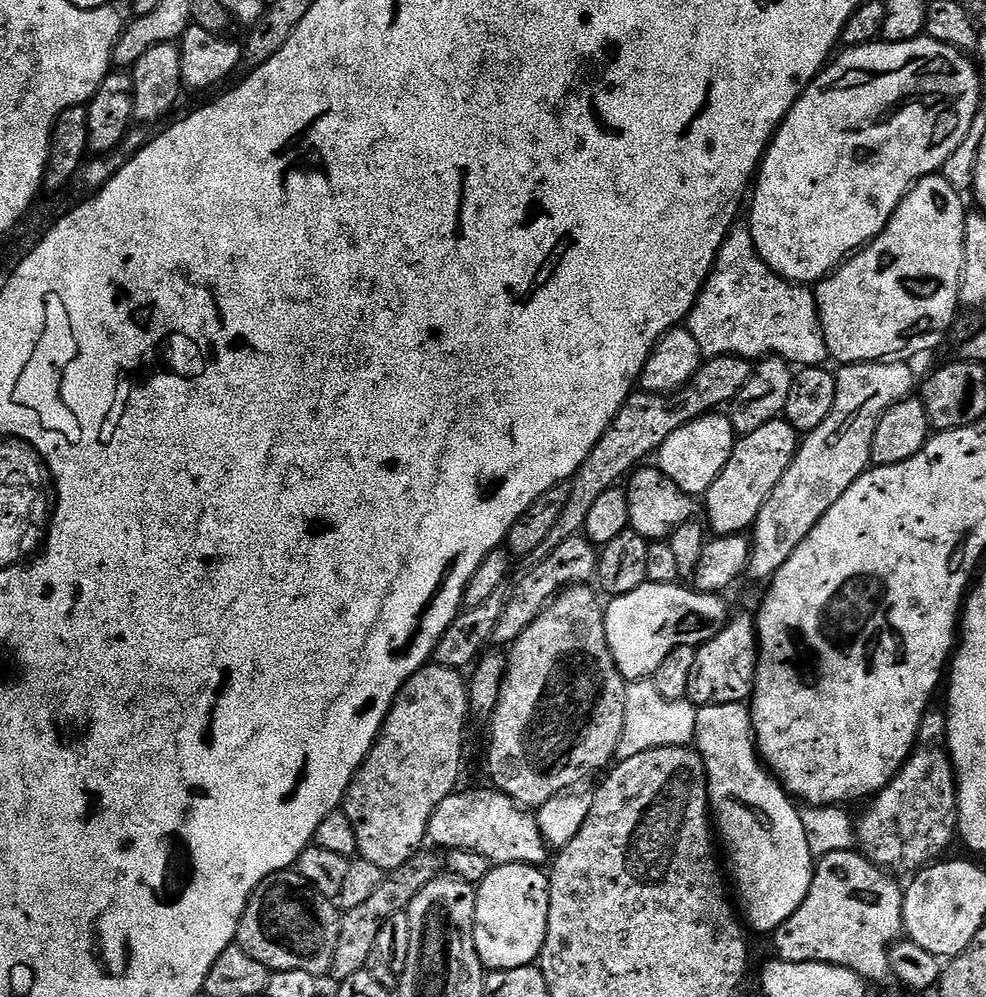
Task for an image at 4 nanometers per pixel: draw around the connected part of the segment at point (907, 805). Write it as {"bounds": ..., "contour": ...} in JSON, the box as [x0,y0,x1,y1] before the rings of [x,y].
{"bounds":[858,710,960,874],"contour":[[[929,710],[924,713],[918,726],[916,745],[912,747],[900,773],[881,792],[871,797],[869,804],[872,805],[865,810],[864,817],[858,820],[858,848],[869,860],[885,870],[915,874],[945,855],[943,852],[958,836],[960,798],[956,794],[956,769],[948,752],[948,717],[943,711]]]}

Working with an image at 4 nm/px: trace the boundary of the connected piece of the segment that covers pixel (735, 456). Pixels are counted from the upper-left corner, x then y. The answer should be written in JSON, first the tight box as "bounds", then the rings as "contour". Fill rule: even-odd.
{"bounds":[703,418,798,536],"contour":[[[783,418],[766,422],[766,426],[758,426],[758,430],[740,436],[722,474],[718,474],[714,486],[710,486],[703,497],[703,511],[704,508],[708,511],[707,527],[717,536],[747,533],[756,523],[766,498],[774,494],[774,486],[778,486],[782,474],[786,474],[797,447],[798,433]]]}

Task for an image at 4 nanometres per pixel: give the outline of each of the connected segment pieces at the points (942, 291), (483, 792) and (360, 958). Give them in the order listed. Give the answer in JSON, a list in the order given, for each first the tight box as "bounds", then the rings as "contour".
[{"bounds":[815,174,966,365],"contour":[[[943,174],[923,176],[904,195],[898,210],[892,215],[890,222],[882,230],[882,234],[874,237],[859,252],[849,256],[836,271],[831,272],[819,284],[815,285],[816,305],[820,311],[820,329],[826,338],[828,355],[833,361],[837,360],[837,365],[859,364],[865,360],[887,360],[899,357],[901,355],[899,352],[905,351],[904,353],[907,353],[909,350],[917,352],[929,347],[928,335],[931,332],[944,332],[955,322],[956,308],[961,307],[960,279],[962,278],[962,266],[964,265],[964,218],[966,207],[964,208],[964,204],[960,200],[963,200],[961,193],[956,192],[954,186],[950,186],[950,182],[946,182]]]},{"bounds":[427,786,550,866],"contour":[[[492,786],[487,787],[476,788],[473,792],[457,790],[452,795],[442,798],[428,823],[427,839],[431,843],[433,840],[437,849],[473,851],[474,854],[486,858],[492,866],[547,865],[550,860],[550,845],[544,839],[535,815],[517,807],[512,797],[507,796],[505,792],[498,792]]]},{"bounds":[331,851,441,981],"contour":[[[428,851],[416,852],[414,858],[410,858],[410,862],[398,866],[398,870],[387,873],[382,886],[378,886],[378,890],[374,890],[374,895],[367,902],[362,902],[362,906],[354,906],[354,910],[341,915],[338,946],[334,950],[331,971],[333,977],[337,976],[337,981],[344,981],[351,975],[365,971],[368,959],[375,953],[378,934],[382,930],[382,926],[386,926],[386,922],[390,922],[390,918],[394,918],[394,914],[407,912],[410,902],[414,902],[414,898],[418,898],[418,894],[422,894],[422,890],[426,890],[426,886],[430,886],[430,882],[441,879],[441,857],[439,860],[435,856],[435,854],[437,855],[435,851],[432,851],[433,853]]]}]

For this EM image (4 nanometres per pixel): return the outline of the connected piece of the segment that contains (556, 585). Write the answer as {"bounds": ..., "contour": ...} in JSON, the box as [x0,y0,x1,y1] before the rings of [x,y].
{"bounds":[493,534,598,646],"contour":[[[584,534],[567,538],[541,565],[535,566],[529,573],[519,577],[520,585],[511,589],[506,610],[502,610],[502,618],[498,618],[498,626],[494,626],[493,641],[497,645],[511,646],[516,639],[544,613],[545,608],[566,588],[576,588],[588,579],[596,576],[598,548]]]}

